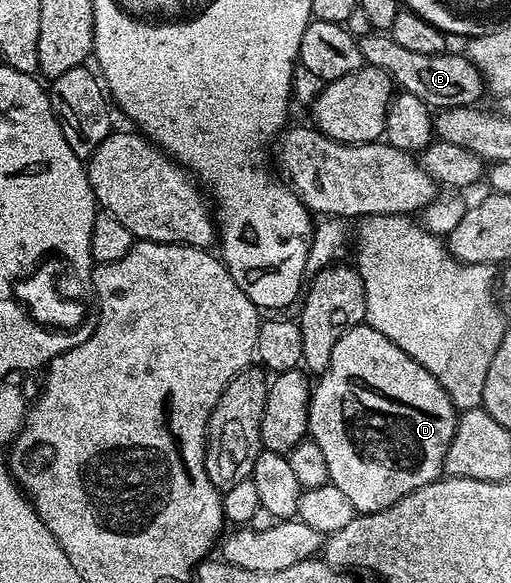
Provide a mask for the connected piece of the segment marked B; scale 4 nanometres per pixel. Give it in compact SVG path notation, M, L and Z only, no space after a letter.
M369 33L358 39L358 48L363 60L369 66L383 71L390 76L395 84L399 83L402 91L420 97L431 109L445 109L448 107L471 106L481 95L484 95L482 75L476 65L465 54L429 55L428 53L412 53L404 49L404 45L396 45L396 41L386 33Z

